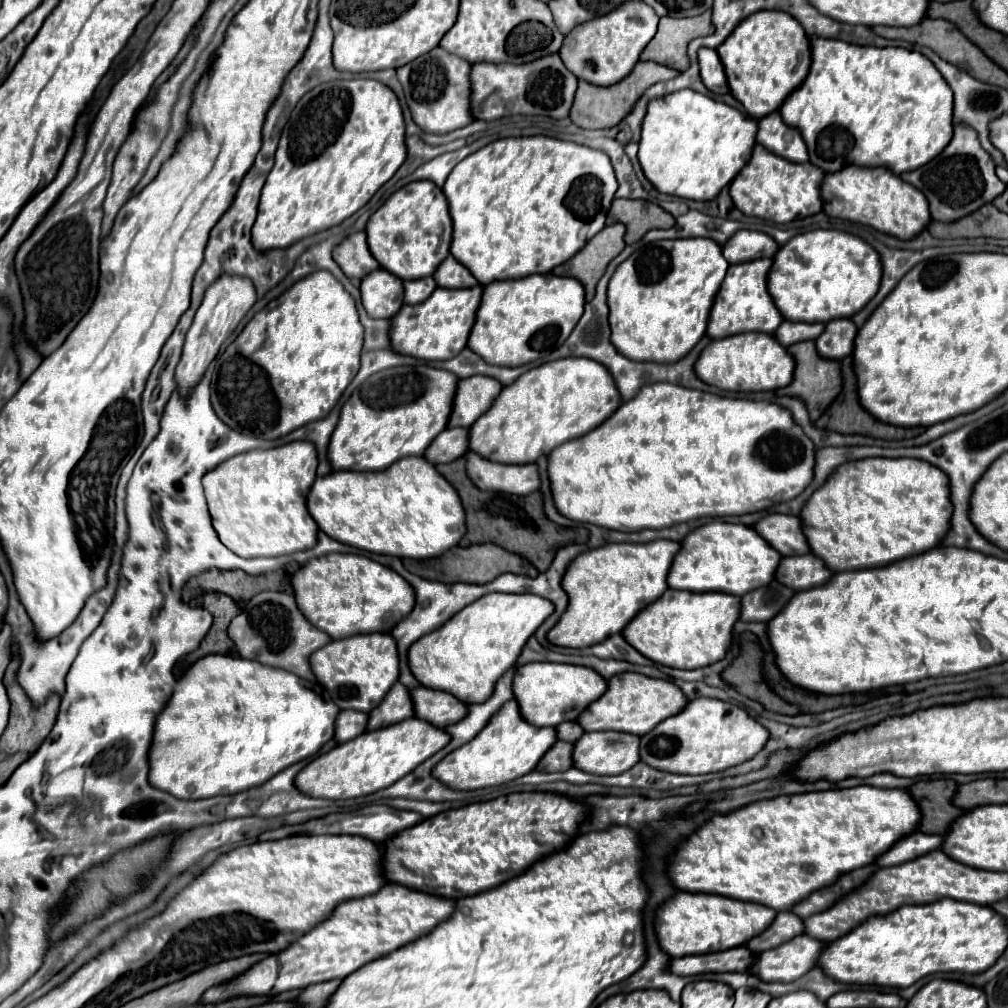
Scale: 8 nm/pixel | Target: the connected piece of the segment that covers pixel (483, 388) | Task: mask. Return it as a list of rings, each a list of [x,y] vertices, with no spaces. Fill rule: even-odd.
[[[474,375],[470,379],[460,379],[448,427],[472,427],[474,421],[492,407],[500,391],[502,383],[490,379],[488,375]]]

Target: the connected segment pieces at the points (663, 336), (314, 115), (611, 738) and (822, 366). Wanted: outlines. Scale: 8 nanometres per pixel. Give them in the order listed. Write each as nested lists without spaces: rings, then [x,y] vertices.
[[[714,239],[656,241],[634,251],[616,269],[608,285],[614,347],[632,361],[672,363],[682,359],[706,335],[710,307],[726,269],[728,261]]]
[[[374,79],[328,81],[314,87],[298,101],[282,131],[274,167],[262,187],[258,219],[252,227],[254,249],[260,253],[286,249],[300,239],[340,225],[372,199],[372,195],[398,171],[404,159],[404,117],[392,89]]]
[[[618,731],[584,733],[574,743],[574,767],[594,775],[620,775],[640,761],[640,737]]]
[[[814,341],[796,343],[788,351],[796,359],[794,381],[788,387],[778,389],[776,393],[778,395],[794,395],[794,397],[800,397],[806,403],[808,411],[810,411],[810,419],[816,421],[832,405],[832,401],[838,397],[838,393],[842,391],[842,371],[840,371],[840,363],[834,361],[834,359],[820,357],[818,351],[816,351],[816,343]]]

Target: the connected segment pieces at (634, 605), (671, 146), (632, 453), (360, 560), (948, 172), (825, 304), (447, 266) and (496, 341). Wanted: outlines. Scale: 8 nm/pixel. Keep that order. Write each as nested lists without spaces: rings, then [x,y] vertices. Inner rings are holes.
[[[660,539],[640,545],[608,543],[578,555],[562,579],[562,587],[570,597],[568,609],[550,629],[548,641],[560,647],[582,649],[602,643],[608,635],[620,633],[644,607],[668,589],[666,577],[678,551],[680,543]]]
[[[682,89],[648,101],[638,143],[638,161],[646,179],[660,191],[694,201],[714,199],[750,159],[758,123],[726,103]]]
[[[650,383],[638,391],[638,395],[618,407],[606,423],[598,425],[594,431],[572,439],[570,443],[564,443],[554,451],[554,455],[548,457],[548,475],[552,481],[552,493],[554,493],[554,505],[556,509],[580,523],[592,523],[600,525],[606,529],[616,529],[616,531],[642,531],[642,529],[664,529],[672,527],[676,523],[700,519],[700,517],[724,517],[724,515],[746,515],[754,511],[764,511],[768,507],[786,503],[794,497],[798,497],[814,479],[814,465],[816,465],[816,447],[812,439],[802,431],[802,427],[794,421],[790,409],[780,407],[770,401],[750,401],[750,399],[728,399],[728,397],[718,397],[712,393],[702,393],[696,389],[686,389],[678,387],[674,383]]]
[[[328,553],[308,561],[294,577],[292,587],[298,609],[332,639],[358,633],[386,631],[414,609],[414,589],[396,571],[362,555]]]
[[[954,123],[954,137],[946,149],[924,167],[906,171],[900,177],[924,193],[930,203],[932,219],[954,221],[962,215],[970,215],[970,211],[976,211],[982,203],[994,201],[994,197],[1006,189],[1006,185],[996,177],[994,167],[990,153],[978,143],[978,133],[966,123]]]
[[[814,229],[778,249],[768,273],[768,291],[786,319],[828,323],[856,315],[878,293],[880,281],[882,263],[872,245],[846,231]]]
[[[448,255],[442,261],[438,271],[434,273],[434,279],[436,279],[438,287],[448,287],[448,289],[460,289],[460,287],[478,285],[476,277],[460,261],[456,261],[452,255]]]
[[[530,275],[510,281],[494,281],[484,287],[482,303],[472,327],[468,347],[490,363],[518,367],[540,359],[560,347],[584,313],[582,283],[574,277]]]

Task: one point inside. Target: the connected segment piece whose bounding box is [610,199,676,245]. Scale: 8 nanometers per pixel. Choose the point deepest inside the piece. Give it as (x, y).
(639, 216)

